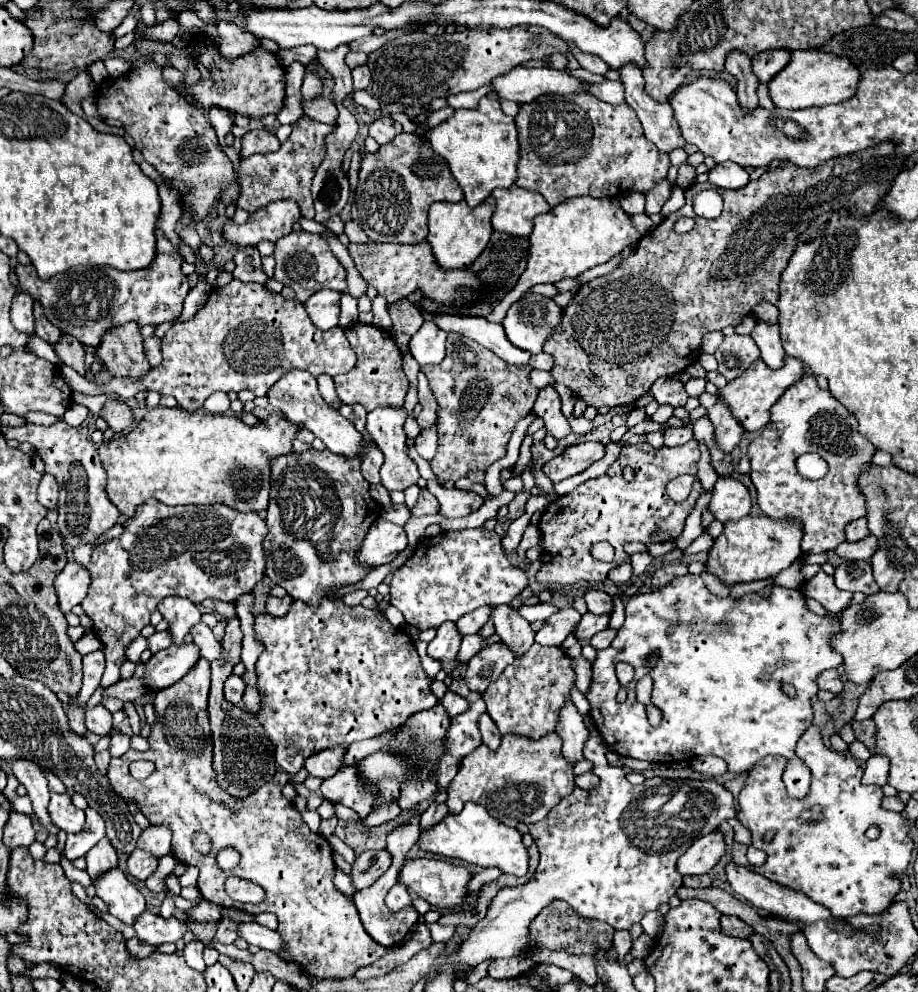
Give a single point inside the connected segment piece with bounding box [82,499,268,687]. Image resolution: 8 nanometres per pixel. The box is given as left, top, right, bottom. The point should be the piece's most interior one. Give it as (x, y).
(195, 551)

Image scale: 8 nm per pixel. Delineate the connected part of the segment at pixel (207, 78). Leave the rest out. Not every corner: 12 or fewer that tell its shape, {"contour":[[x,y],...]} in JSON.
{"contour":[[200,39],[202,107],[262,117],[284,101],[284,67],[258,47],[236,61]]}

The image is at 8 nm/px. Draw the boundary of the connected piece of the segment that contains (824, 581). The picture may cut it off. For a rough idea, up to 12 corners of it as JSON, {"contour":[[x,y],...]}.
{"contour":[[818,571],[802,587],[826,611],[836,613],[852,593],[834,587],[834,579]]}

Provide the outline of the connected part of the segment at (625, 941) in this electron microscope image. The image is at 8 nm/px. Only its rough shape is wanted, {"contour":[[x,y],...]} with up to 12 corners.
{"contour":[[628,931],[614,933],[614,949],[618,961],[626,965],[624,958],[632,947]]}

